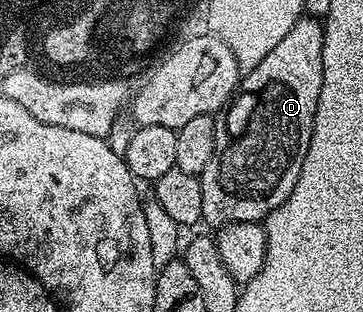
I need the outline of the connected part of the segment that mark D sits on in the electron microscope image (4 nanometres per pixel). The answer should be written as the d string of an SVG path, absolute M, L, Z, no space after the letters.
M302 17L287 29L287 37L259 61L259 65L248 68L238 82L231 102L216 116L215 153L211 153L211 161L207 161L207 169L203 169L200 181L203 185L203 220L210 223L213 229L220 229L230 223L261 223L265 216L270 215L276 207L283 205L287 197L291 197L291 189L295 189L295 181L299 181L299 169L303 169L303 157L307 157L307 149L311 145L313 126L315 125L315 109L319 105L319 93L323 89L323 41L325 29L322 20L317 17Z

